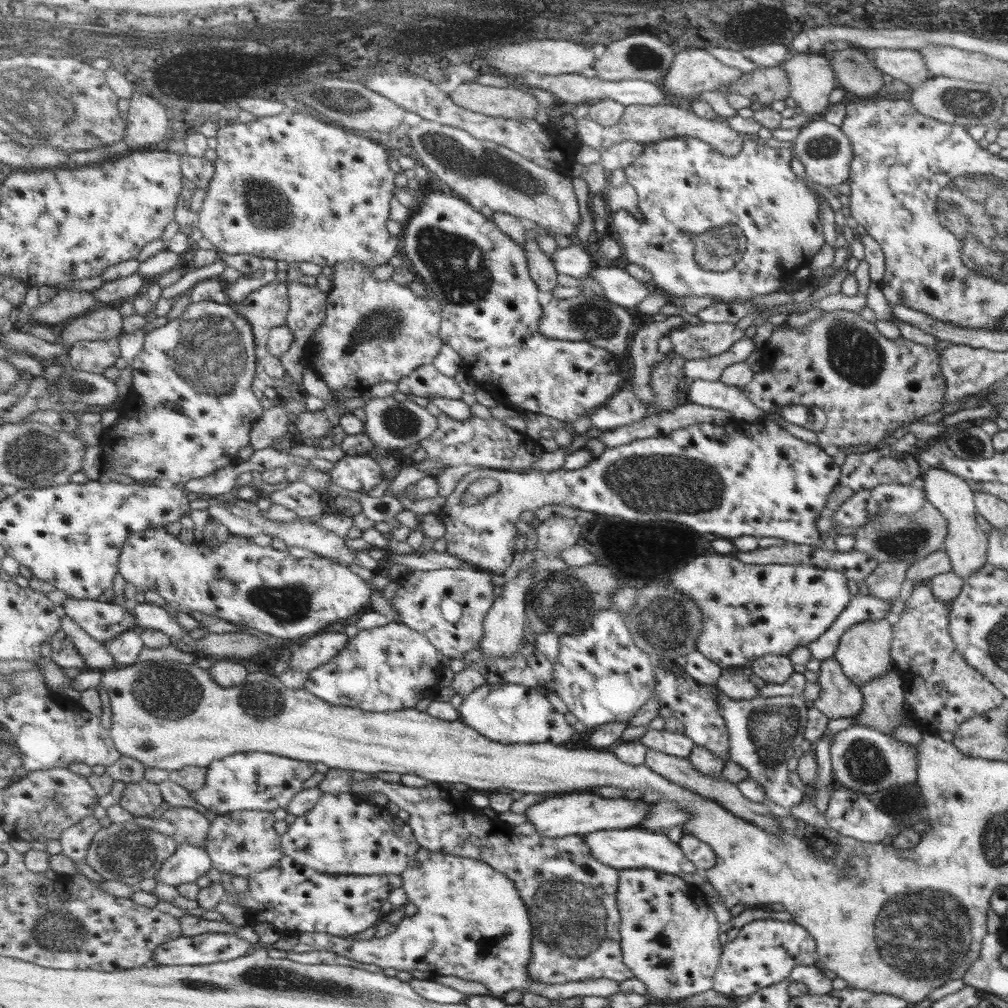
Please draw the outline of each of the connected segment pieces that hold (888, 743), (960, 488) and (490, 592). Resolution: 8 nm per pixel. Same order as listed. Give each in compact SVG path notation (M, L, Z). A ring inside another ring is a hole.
M852 726L840 730L833 738L830 753L835 786L868 795L917 783L918 752L915 746L897 741L868 726Z
M930 467L923 472L926 500L948 521L947 535L944 539L943 550L950 558L952 572L966 580L974 572L982 570L987 562L987 534L980 528L979 517L975 511L974 493L971 482L960 478L960 475L950 473L946 469Z
M466 564L464 568L440 570L410 570L404 572L404 585L391 600L400 622L428 636L446 657L463 659L476 650L486 637L486 617L496 602L496 586L492 574ZM454 600L462 608L459 620L448 620L444 602Z

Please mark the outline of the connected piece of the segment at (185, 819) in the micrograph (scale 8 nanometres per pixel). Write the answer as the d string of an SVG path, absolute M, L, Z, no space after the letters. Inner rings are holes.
M172 807L160 819L138 818L138 824L174 838L180 845L192 844L206 848L211 836L213 822L204 813L192 807Z

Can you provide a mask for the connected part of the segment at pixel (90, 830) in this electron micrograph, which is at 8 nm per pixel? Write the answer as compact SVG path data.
M88 816L80 824L64 831L61 838L62 853L76 864L83 864L88 859L94 838L102 829L100 819Z

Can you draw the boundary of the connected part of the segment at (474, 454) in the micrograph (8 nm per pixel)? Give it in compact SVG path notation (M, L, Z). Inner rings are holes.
M442 413L438 415L438 422L440 422L438 430L430 438L422 441L420 447L426 450L427 456L434 462L442 462L448 468L471 464L496 470L528 472L532 464L536 464L544 454L544 450L537 441L518 432L518 426L510 426L502 419L493 417L492 420L486 420L474 415L470 419L461 421Z

